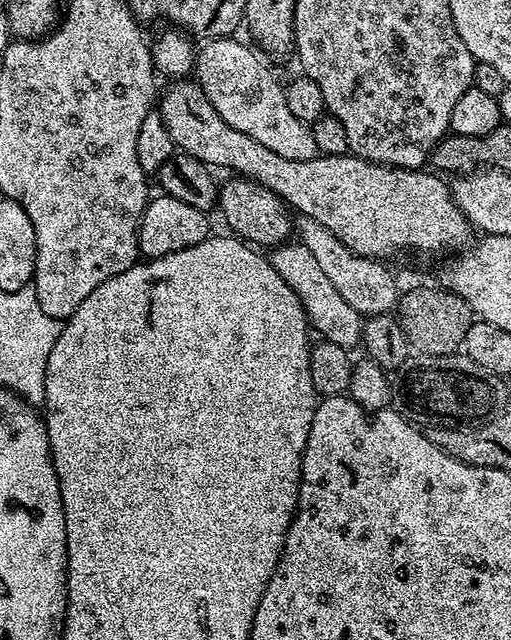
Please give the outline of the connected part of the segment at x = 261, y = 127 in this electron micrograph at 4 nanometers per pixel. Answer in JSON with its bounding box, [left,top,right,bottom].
[195,38,318,160]

